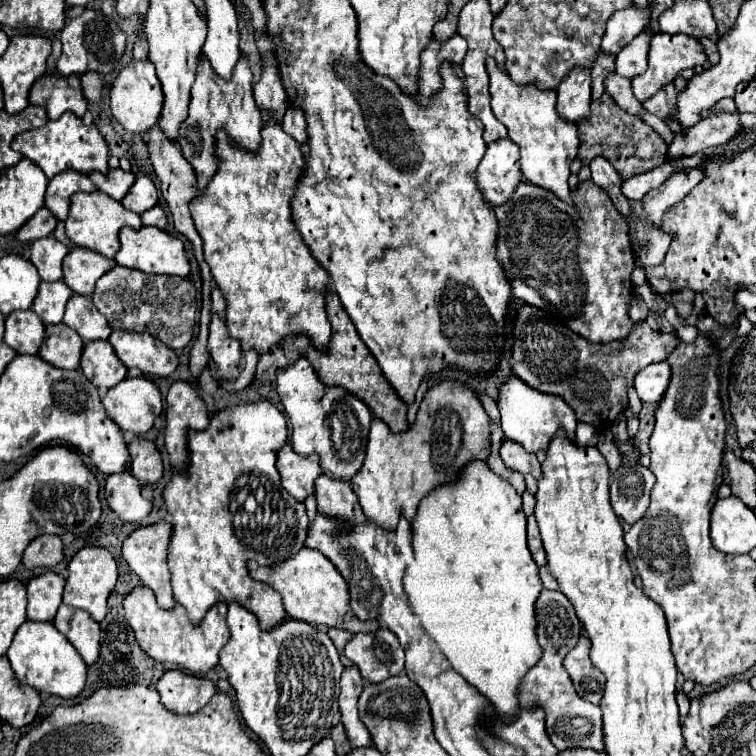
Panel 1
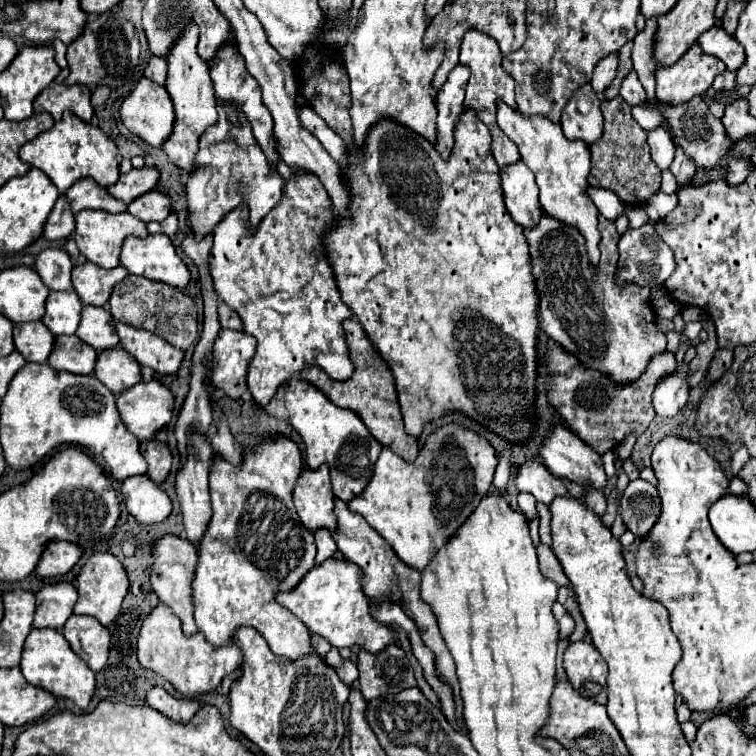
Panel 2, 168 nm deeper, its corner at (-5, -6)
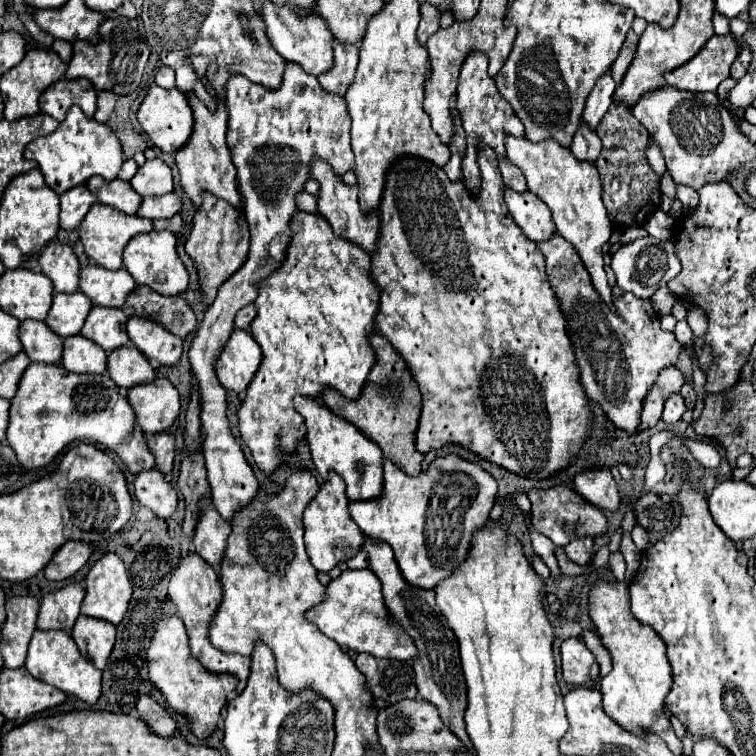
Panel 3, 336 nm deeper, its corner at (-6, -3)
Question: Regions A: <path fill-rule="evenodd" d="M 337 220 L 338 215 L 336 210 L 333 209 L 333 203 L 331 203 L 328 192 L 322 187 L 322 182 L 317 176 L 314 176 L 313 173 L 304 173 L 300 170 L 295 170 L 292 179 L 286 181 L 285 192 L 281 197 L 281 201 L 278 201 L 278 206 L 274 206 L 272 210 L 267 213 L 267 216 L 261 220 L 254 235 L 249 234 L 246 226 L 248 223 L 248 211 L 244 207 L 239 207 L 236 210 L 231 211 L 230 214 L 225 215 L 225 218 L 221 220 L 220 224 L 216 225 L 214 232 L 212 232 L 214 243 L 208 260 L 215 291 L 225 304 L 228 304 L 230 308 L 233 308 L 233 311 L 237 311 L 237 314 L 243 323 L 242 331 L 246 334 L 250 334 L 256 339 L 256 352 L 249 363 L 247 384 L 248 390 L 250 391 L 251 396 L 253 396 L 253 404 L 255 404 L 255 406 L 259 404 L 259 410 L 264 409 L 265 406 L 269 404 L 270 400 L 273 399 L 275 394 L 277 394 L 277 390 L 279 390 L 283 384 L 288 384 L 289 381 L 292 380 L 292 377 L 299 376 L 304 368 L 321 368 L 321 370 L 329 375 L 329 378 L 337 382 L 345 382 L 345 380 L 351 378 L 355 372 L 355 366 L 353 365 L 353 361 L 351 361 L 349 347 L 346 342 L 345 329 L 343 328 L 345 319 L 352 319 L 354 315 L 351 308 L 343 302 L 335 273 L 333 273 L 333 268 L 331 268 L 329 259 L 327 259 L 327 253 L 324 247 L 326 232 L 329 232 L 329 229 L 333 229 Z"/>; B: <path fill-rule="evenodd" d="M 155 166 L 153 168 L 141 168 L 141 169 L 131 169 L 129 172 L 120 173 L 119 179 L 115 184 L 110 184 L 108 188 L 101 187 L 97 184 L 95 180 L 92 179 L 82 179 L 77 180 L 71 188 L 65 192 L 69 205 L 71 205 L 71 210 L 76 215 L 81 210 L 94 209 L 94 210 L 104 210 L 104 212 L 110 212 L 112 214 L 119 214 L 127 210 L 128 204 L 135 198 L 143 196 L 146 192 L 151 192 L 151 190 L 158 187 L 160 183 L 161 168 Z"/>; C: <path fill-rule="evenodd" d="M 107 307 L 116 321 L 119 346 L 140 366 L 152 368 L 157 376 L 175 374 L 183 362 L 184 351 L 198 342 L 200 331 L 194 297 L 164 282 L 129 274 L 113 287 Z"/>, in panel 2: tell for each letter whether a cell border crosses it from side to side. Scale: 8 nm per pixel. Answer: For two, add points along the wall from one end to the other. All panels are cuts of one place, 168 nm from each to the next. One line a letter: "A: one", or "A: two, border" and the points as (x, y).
A: one
B: two, border (107, 188), (109, 192), (127, 205)
C: two, border (116, 323), (122, 322), (130, 326), (152, 331), (183, 351)

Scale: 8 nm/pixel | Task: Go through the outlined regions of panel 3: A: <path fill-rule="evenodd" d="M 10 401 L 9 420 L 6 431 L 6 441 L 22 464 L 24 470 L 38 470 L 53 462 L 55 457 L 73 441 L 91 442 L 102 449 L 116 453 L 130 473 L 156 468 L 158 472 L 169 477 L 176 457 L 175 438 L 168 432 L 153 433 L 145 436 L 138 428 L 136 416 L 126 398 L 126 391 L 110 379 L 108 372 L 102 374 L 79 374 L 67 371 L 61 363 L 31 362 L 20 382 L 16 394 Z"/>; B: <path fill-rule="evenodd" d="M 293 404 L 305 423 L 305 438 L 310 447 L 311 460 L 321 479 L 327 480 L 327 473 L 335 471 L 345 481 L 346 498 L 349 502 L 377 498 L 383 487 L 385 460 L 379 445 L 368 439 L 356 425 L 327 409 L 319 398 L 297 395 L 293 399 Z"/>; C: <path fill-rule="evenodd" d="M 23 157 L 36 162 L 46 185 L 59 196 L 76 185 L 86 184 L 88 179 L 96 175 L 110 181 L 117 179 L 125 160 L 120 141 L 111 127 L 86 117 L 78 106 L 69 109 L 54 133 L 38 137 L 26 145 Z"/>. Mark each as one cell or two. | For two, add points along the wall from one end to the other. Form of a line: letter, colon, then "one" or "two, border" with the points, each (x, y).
A: two, border (146, 437), (146, 444), (154, 457), (155, 467)
B: one
C: one

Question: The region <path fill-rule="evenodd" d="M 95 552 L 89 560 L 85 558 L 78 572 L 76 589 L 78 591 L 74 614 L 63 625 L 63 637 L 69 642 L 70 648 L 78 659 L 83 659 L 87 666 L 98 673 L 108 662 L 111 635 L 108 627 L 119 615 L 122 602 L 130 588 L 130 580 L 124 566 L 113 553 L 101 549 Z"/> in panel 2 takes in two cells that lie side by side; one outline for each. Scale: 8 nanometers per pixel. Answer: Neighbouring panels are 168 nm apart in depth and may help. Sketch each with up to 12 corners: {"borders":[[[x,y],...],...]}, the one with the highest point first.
{"borders":[[[105,549],[85,558],[75,615],[109,627],[130,580]],[[74,613],[62,634],[93,672],[106,667],[108,627]]]}

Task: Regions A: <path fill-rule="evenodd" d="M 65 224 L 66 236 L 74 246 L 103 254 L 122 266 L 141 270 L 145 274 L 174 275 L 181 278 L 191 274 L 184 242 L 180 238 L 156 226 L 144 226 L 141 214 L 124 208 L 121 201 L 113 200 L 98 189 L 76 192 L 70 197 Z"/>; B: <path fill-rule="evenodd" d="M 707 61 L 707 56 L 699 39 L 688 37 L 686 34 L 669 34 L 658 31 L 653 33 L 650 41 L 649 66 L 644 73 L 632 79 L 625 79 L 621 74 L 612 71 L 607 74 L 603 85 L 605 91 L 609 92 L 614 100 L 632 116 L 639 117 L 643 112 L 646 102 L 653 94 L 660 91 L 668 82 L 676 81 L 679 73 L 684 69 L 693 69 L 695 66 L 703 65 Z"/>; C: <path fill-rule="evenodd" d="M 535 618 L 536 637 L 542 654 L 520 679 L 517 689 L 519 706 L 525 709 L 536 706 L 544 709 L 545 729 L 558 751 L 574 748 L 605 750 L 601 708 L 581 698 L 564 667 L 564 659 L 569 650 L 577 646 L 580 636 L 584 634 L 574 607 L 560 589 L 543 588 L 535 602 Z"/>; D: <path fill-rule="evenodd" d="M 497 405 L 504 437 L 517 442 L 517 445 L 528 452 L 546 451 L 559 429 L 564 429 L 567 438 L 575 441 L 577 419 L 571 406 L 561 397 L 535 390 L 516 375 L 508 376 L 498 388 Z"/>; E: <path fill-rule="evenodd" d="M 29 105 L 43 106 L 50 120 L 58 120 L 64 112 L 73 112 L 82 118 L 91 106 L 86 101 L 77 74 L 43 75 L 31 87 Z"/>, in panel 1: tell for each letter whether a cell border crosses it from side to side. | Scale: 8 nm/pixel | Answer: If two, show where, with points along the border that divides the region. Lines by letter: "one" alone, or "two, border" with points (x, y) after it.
A: two, border (142, 224), (138, 229), (124, 226), (118, 232), (119, 248), (115, 253), (115, 258)
B: two, border (631, 79), (630, 86), (633, 94), (644, 104)
C: one
D: one
E: one

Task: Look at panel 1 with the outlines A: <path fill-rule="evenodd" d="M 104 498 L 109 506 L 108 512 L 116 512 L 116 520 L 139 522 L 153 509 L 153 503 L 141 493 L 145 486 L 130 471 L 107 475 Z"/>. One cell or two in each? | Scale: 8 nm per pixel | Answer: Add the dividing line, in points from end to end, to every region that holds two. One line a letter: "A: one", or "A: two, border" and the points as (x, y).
A: one

